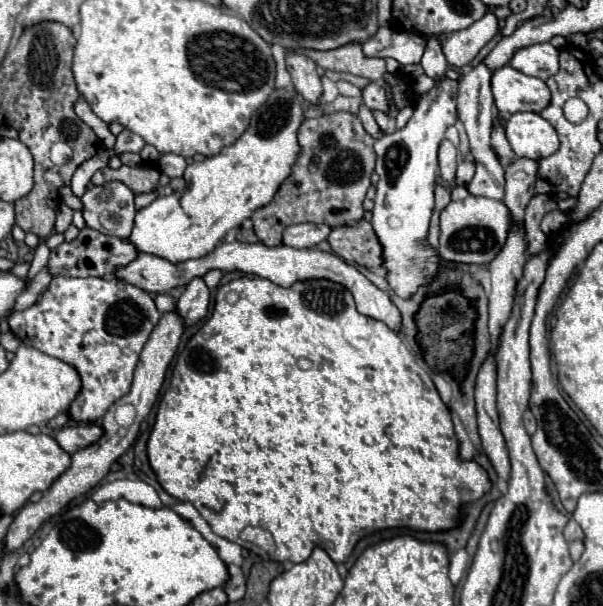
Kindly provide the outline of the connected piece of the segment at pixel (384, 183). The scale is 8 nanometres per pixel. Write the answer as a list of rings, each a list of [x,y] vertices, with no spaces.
[[[439,34],[425,36],[427,48],[423,52],[421,66],[427,76],[437,78],[437,84],[425,92],[417,104],[411,120],[403,130],[393,134],[385,134],[375,142],[377,152],[377,168],[375,172],[381,176],[377,182],[375,208],[371,210],[373,230],[383,248],[383,270],[387,272],[389,288],[401,296],[411,298],[421,286],[431,284],[443,270],[459,270],[459,264],[451,264],[441,260],[439,250],[433,248],[427,240],[429,222],[433,214],[433,190],[437,182],[439,162],[437,150],[445,138],[445,130],[457,122],[457,82],[445,78],[447,60],[443,50],[439,48]]]

